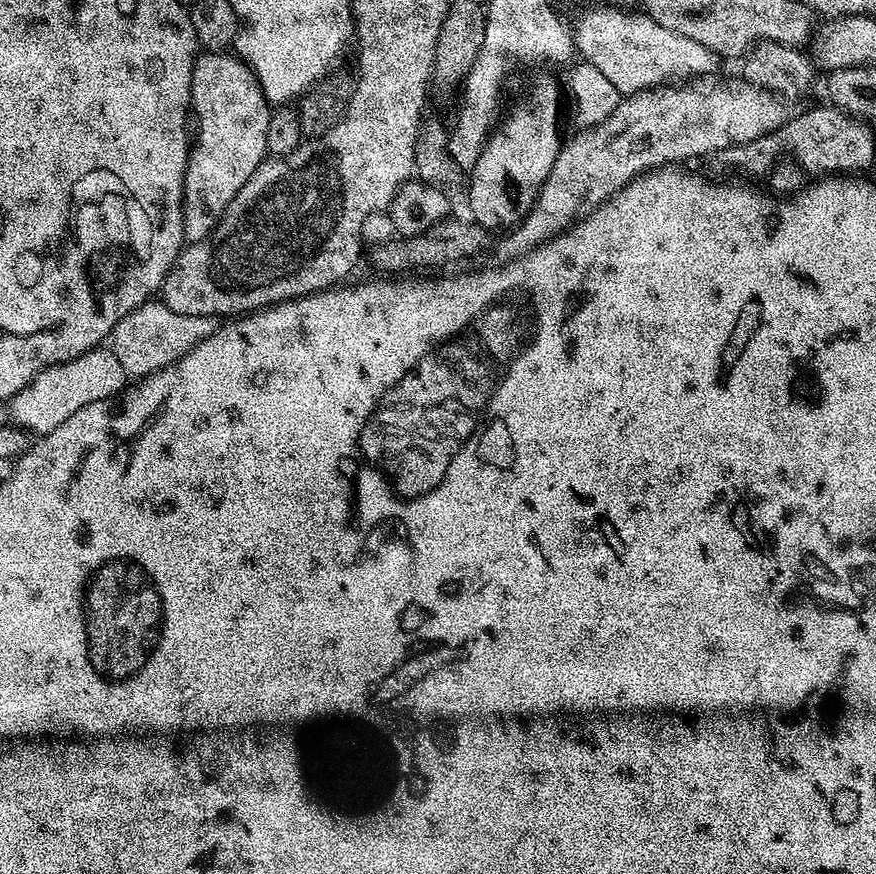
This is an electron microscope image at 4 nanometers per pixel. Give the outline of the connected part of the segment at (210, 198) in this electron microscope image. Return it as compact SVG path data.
M216 50L213 56L199 60L192 68L194 143L190 148L188 169L184 175L184 238L188 244L212 235L234 194L238 194L238 190L246 186L254 170L258 170L258 166L269 155L266 134L272 112L268 99L260 89L260 83L253 76L251 68L239 56L228 52Z

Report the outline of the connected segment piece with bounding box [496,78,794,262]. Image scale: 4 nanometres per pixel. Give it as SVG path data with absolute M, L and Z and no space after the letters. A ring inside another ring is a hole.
M737 78L724 80L721 84L712 82L684 82L679 86L661 86L650 88L647 92L637 92L634 96L621 99L614 114L603 120L595 128L577 131L572 141L561 147L558 158L554 158L554 166L550 166L550 174L541 186L528 217L517 225L500 244L496 256L500 262L516 262L536 249L539 244L547 244L553 236L568 231L573 224L589 216L604 205L614 194L618 194L637 176L653 168L676 166L688 162L691 156L708 156L711 152L727 153L739 144L754 142L760 136L777 132L788 123L794 115L791 103L785 102L772 92L765 92L757 84Z

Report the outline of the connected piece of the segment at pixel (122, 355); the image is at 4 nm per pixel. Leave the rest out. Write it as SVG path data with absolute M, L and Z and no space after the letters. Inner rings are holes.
M151 300L136 307L118 322L109 336L108 346L129 377L143 378L180 360L217 327L217 319L213 316L178 314L163 301Z

